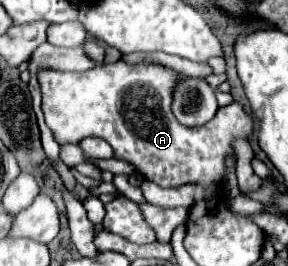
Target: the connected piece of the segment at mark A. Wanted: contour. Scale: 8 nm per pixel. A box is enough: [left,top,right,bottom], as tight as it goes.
[38,60,254,192]

